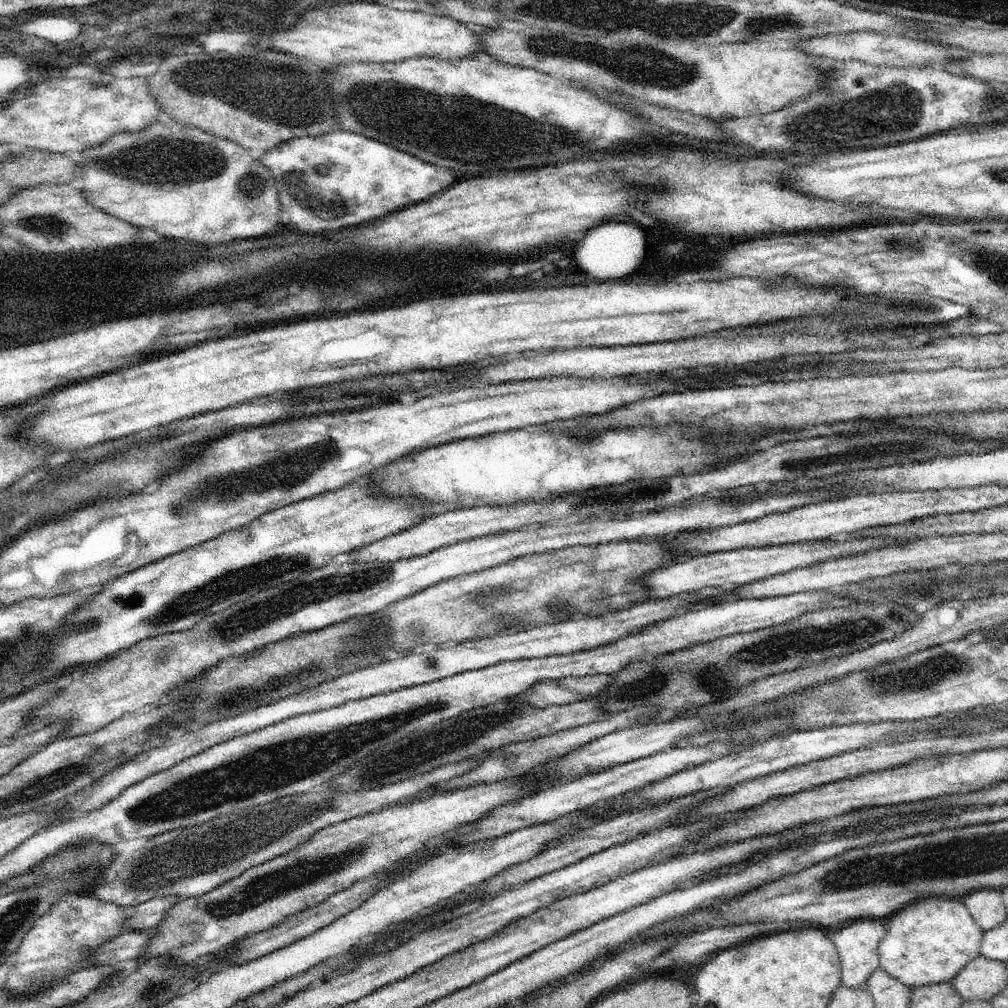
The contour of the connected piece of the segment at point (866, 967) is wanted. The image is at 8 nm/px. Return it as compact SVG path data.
M870 917L845 923L830 930L829 937L836 946L841 962L841 984L846 988L863 988L872 973L879 968L879 944L886 936L886 926L878 918Z

